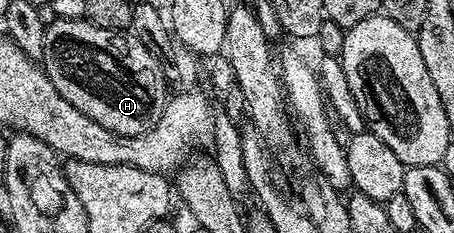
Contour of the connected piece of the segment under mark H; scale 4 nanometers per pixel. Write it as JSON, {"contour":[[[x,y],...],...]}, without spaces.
{"contour":[[[86,18],[79,20],[50,19],[45,26],[43,38],[43,54],[41,55],[45,72],[51,78],[55,90],[75,106],[75,110],[83,110],[91,122],[99,122],[103,130],[111,130],[120,136],[134,136],[151,130],[161,121],[165,113],[165,83],[167,77],[162,61],[157,59],[143,46],[143,42],[132,34],[120,31],[101,29]]]}

